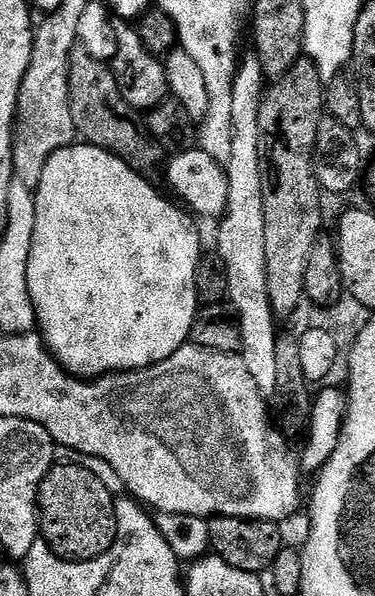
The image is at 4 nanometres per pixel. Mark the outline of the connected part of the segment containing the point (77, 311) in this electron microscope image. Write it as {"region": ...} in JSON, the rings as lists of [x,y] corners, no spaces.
{"region":[[[78,141],[69,147],[60,148],[52,153],[52,157],[48,157],[33,192],[34,228],[32,247],[28,253],[28,293],[32,297],[36,327],[46,350],[71,376],[101,377],[115,371],[138,371],[142,367],[149,367],[151,363],[164,361],[172,357],[172,353],[187,346],[194,318],[199,313],[197,275],[198,258],[202,255],[202,239],[198,236],[197,229],[190,224],[191,216],[173,198],[165,199],[142,175],[145,174],[129,167],[120,156],[113,155],[105,146]]]}

